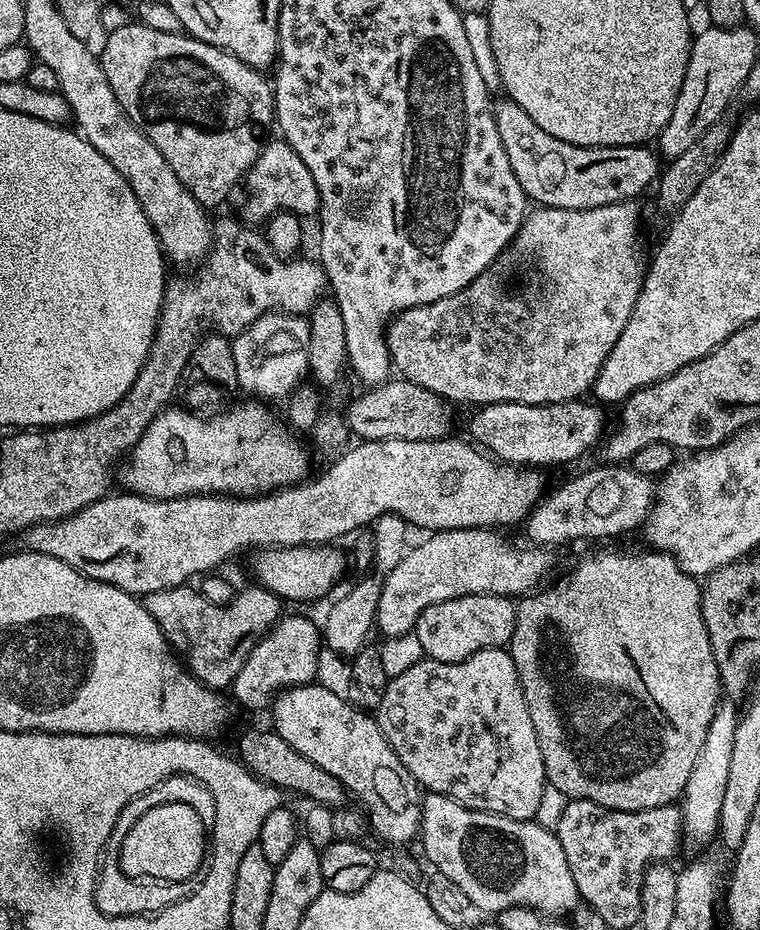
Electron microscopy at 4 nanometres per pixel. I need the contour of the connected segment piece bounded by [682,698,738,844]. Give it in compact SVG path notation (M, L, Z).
M732 698L721 699L716 708L714 718L710 722L710 730L706 730L706 742L702 742L702 750L698 754L698 762L694 762L694 770L690 770L690 782L686 782L682 797L682 836L692 844L708 844L717 839L722 814L722 798L726 798L726 781L730 775L730 753L734 750L734 730L738 719L738 704Z

